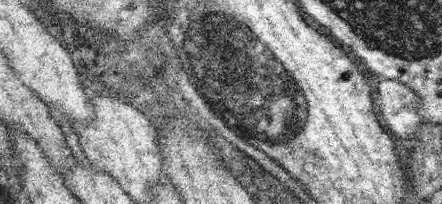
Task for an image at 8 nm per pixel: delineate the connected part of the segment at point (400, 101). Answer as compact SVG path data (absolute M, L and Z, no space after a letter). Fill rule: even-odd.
M379 79L378 96L380 114L394 137L409 139L424 123L419 115L420 98L401 82Z

